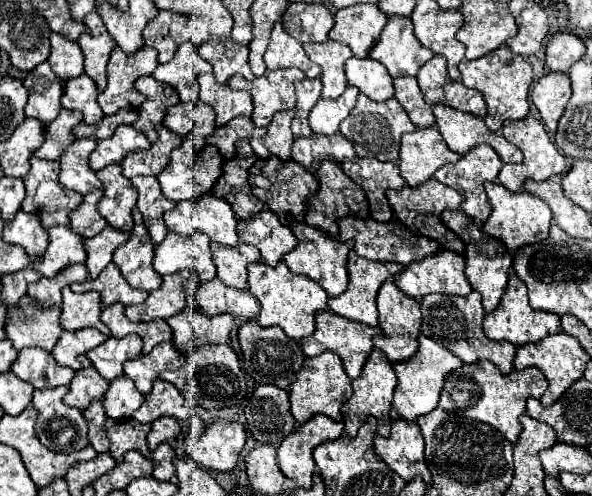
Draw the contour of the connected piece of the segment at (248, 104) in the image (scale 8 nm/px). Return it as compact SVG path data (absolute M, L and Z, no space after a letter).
M199 75L199 99L213 107L217 125L225 125L229 119L237 115L251 115L253 99L247 91L231 89L227 83L221 85L213 75Z

